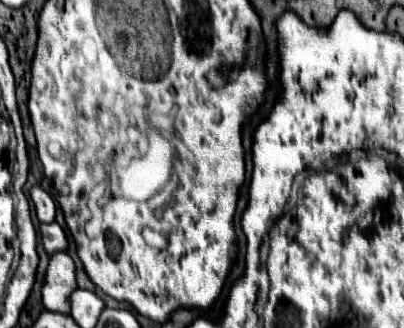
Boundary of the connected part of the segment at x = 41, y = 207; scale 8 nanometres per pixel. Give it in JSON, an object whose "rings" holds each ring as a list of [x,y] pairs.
{"rings":[[[34,187],[32,193],[30,193],[30,199],[34,201],[38,221],[40,223],[54,223],[54,217],[56,217],[56,201],[42,187]]]}

